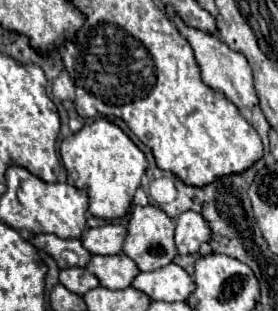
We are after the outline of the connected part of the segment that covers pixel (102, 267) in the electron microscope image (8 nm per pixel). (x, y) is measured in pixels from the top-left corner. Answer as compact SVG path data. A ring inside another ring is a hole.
M126 254L116 256L92 256L90 264L86 266L104 288L110 290L122 290L132 284L132 280L138 276L138 266L132 258Z

